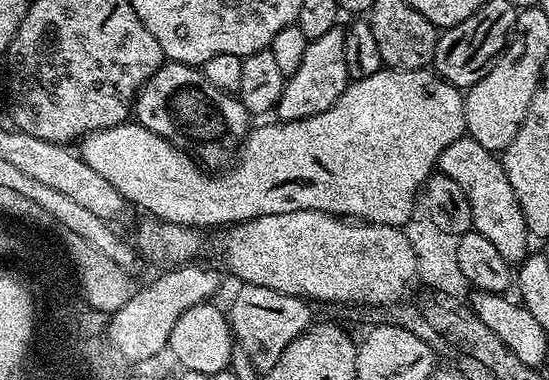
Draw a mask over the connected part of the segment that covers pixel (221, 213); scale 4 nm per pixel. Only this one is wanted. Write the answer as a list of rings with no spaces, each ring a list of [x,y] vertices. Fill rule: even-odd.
[[[382,69],[370,77],[353,79],[348,84],[348,88],[322,113],[314,113],[314,117],[302,117],[298,121],[275,121],[276,123],[264,123],[261,127],[253,126],[249,130],[248,136],[238,148],[238,154],[234,162],[221,175],[211,175],[211,170],[205,169],[189,152],[181,151],[170,141],[158,137],[158,133],[150,133],[141,123],[129,121],[119,123],[113,127],[107,127],[101,131],[92,131],[84,136],[78,143],[78,154],[80,158],[110,181],[118,193],[122,193],[125,202],[132,206],[141,207],[153,219],[165,219],[168,223],[177,223],[183,227],[194,227],[205,229],[204,227],[227,228],[233,223],[245,223],[254,217],[266,217],[270,213],[294,213],[295,211],[321,211],[327,215],[339,215],[345,219],[355,219],[366,223],[377,223],[378,225],[390,225],[391,227],[403,228],[404,223],[412,219],[412,210],[417,210],[418,196],[421,194],[424,182],[428,176],[437,170],[440,162],[440,154],[446,149],[446,145],[454,145],[454,141],[465,138],[464,129],[464,95],[461,88],[455,87],[452,83],[447,83],[442,76],[436,74],[435,70],[425,69],[422,71],[393,71]]]

